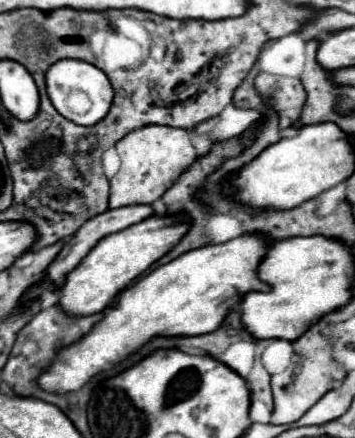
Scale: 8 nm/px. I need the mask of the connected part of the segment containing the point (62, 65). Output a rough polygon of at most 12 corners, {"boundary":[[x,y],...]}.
{"boundary":[[82,60],[46,72],[54,108],[80,126],[108,114],[108,76]]}

